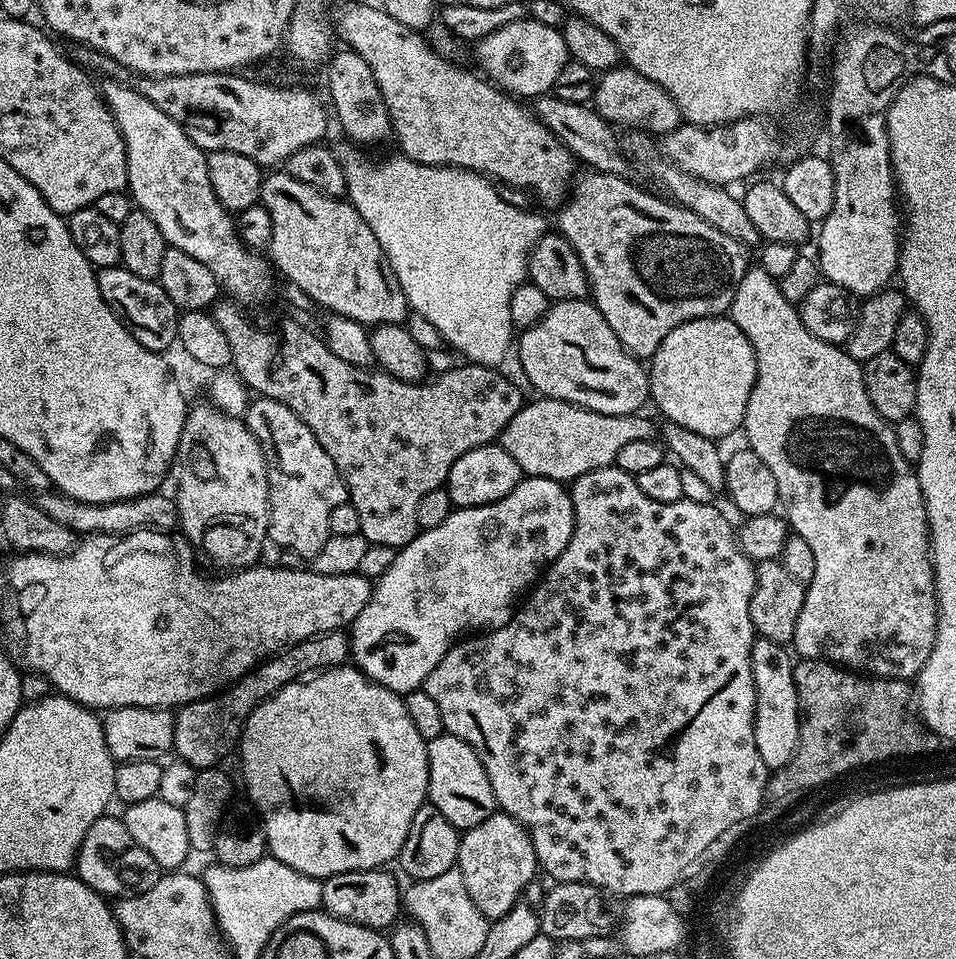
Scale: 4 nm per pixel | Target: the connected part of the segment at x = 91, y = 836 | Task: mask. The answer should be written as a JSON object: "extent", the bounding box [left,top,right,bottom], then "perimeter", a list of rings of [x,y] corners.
{"extent":[74,814,162,898],"perimeter":[[[105,814],[86,830],[86,838],[82,838],[82,846],[76,855],[74,865],[75,875],[86,886],[90,886],[95,892],[100,893],[105,898],[123,898],[126,896],[137,896],[146,894],[154,882],[158,882],[162,875],[162,870],[138,842],[134,842],[134,837],[130,830],[126,830],[123,819],[119,815]]]}

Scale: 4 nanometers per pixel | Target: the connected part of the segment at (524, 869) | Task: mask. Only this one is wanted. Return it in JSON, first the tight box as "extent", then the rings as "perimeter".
{"extent":[456,810,538,921],"perimeter":[[[499,810],[486,818],[486,822],[478,822],[478,826],[467,829],[461,835],[456,867],[460,869],[462,882],[466,882],[470,902],[474,902],[474,906],[478,906],[489,921],[502,918],[502,914],[510,914],[524,888],[538,876],[530,834],[517,820]]]}

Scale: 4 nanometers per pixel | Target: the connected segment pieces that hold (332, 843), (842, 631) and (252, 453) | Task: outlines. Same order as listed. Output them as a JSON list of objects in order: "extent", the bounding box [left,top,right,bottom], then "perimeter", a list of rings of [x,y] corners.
[{"extent":[239,666,428,878],"perimeter":[[[355,666],[326,668],[263,700],[246,718],[239,752],[244,788],[264,825],[268,852],[307,876],[327,878],[393,863],[414,814],[428,800],[428,745],[410,722],[403,695],[369,680]]]},{"extent":[727,266,937,681],"perimeter":[[[758,266],[749,267],[742,282],[738,282],[738,290],[734,290],[734,302],[728,307],[727,315],[734,326],[738,326],[742,334],[746,334],[756,355],[756,381],[750,390],[750,402],[746,402],[742,425],[743,435],[748,435],[747,447],[758,454],[758,458],[766,462],[770,474],[774,474],[774,482],[778,482],[782,515],[789,529],[802,537],[814,554],[814,578],[805,587],[802,614],[798,614],[798,626],[794,626],[790,641],[795,655],[805,660],[826,660],[830,664],[861,674],[911,681],[920,675],[922,666],[926,666],[926,658],[930,658],[930,650],[934,650],[937,614],[936,588],[932,584],[932,558],[928,551],[928,519],[917,469],[906,458],[902,458],[895,427],[886,418],[882,418],[878,410],[874,410],[874,402],[870,402],[870,394],[866,394],[861,361],[850,358],[843,347],[828,344],[822,338],[810,334],[810,330],[806,330],[802,322],[797,305],[782,298],[777,277],[766,274],[766,270]]]},{"extent":[174,403,270,570],"perimeter":[[[193,403],[184,419],[175,463],[178,468],[180,464],[180,477],[176,480],[176,492],[174,491],[178,528],[183,539],[191,544],[197,561],[205,569],[239,570],[253,567],[259,561],[256,559],[268,540],[270,490],[262,446],[258,446],[247,424],[243,419],[226,415],[211,403]]]}]

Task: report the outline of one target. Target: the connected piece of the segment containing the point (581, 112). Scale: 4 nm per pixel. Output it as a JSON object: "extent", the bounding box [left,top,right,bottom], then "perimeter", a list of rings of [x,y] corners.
{"extent":[534,94,628,177],"perimeter":[[[545,94],[535,101],[534,111],[536,117],[554,133],[560,141],[571,150],[573,157],[580,160],[589,169],[614,174],[615,176],[627,177],[628,160],[616,141],[617,129],[608,121],[599,116],[595,107],[578,102],[562,102],[562,98],[551,94]]]}

